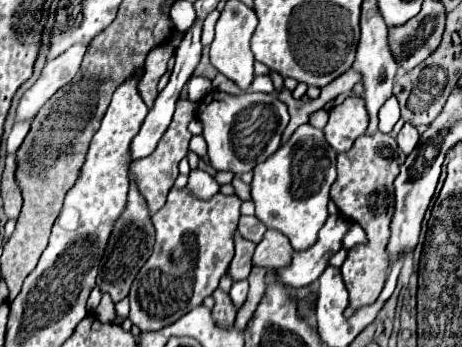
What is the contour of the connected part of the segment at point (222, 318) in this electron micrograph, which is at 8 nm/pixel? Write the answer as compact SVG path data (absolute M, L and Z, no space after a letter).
M216 289L212 297L216 299L216 305L214 305L214 309L212 309L214 321L216 321L220 327L230 327L230 325L234 325L234 319L236 319L238 309L234 307L234 303L230 303L230 295L224 293L222 289Z

